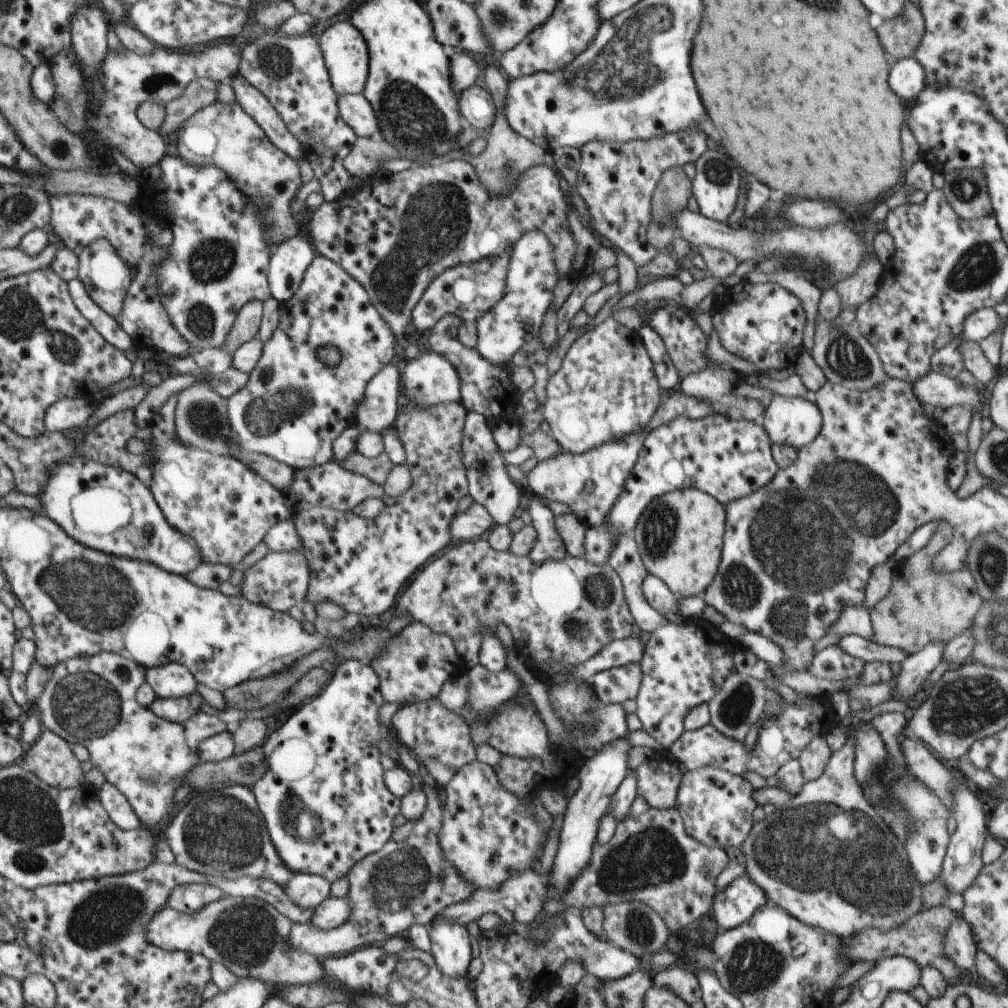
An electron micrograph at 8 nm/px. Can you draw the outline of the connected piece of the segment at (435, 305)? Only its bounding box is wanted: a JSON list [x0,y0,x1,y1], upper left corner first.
[411,245,513,349]

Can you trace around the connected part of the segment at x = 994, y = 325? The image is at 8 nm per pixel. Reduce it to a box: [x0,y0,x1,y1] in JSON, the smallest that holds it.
[961,308,1006,342]

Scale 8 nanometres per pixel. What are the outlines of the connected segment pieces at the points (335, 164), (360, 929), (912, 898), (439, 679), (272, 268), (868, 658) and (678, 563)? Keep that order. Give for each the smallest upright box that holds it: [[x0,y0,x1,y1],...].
[[238,31,357,201],[287,780,474,960],[740,738,925,940],[369,621,469,707],[267,230,316,303],[838,635,908,665],[633,488,725,598]]

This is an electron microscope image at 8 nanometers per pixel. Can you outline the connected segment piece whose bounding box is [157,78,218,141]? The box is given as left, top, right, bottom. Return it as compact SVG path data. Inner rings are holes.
M196 78L179 97L171 100L165 107L165 119L157 133L167 140L172 132L176 132L183 122L195 112L217 101L218 83L208 78Z

